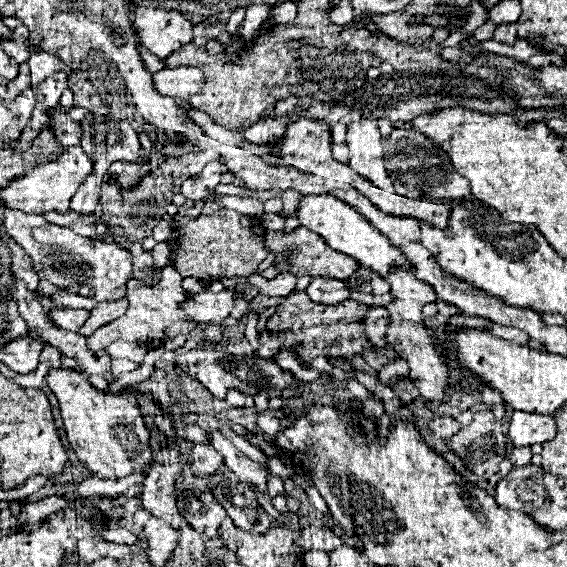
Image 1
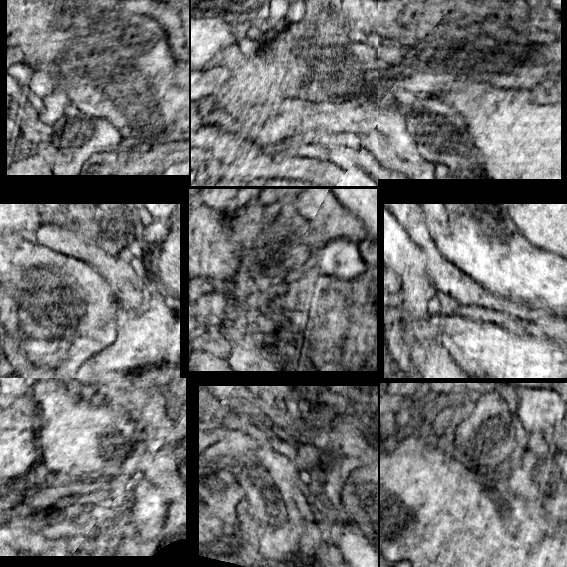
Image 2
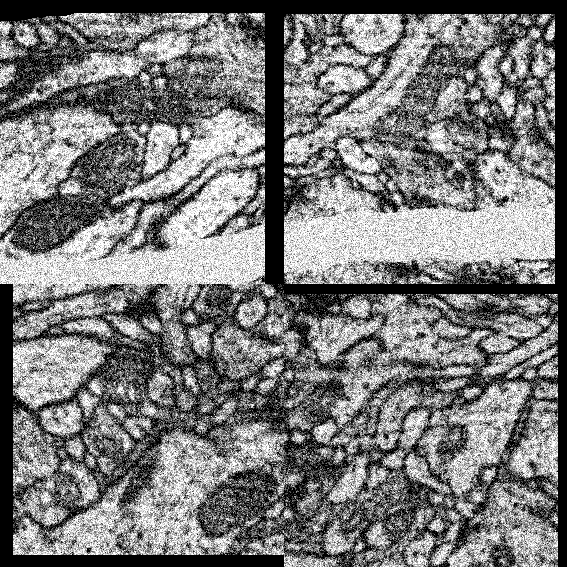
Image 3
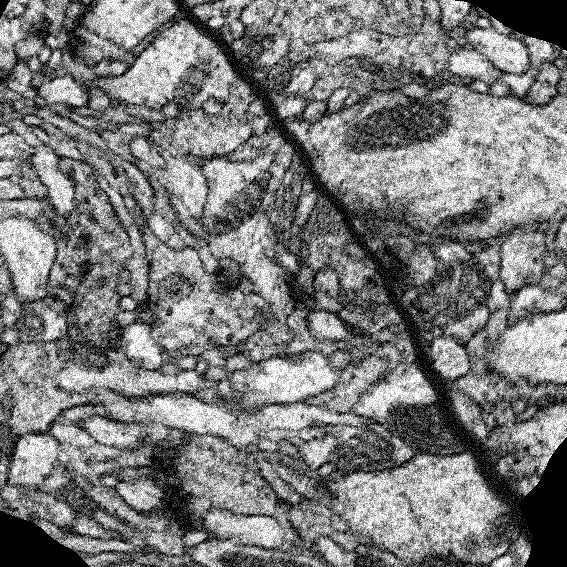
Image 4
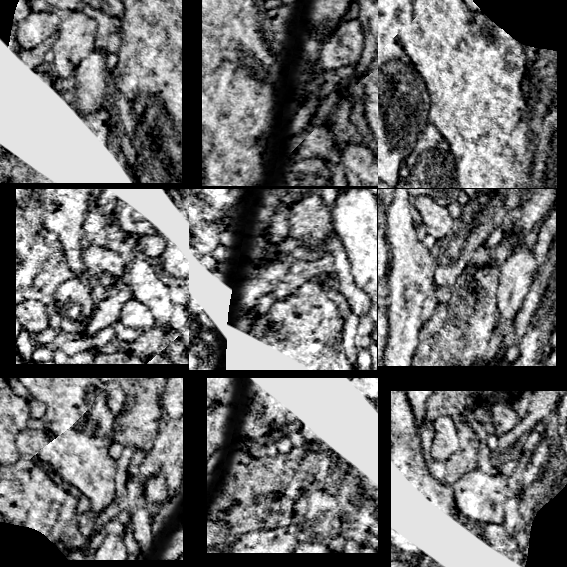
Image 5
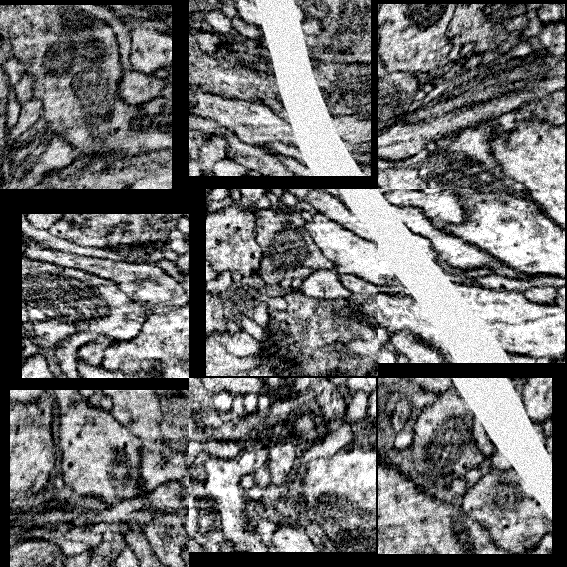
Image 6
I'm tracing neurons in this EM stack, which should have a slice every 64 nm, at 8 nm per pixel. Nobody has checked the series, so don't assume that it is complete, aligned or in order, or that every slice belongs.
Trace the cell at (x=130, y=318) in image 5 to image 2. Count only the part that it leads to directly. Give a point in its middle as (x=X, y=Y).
(x=230, y=449)

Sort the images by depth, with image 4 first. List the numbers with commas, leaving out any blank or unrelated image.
4, 5, 3, 1, 2, 6

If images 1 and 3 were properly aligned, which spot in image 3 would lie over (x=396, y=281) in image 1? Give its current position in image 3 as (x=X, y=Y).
(x=186, y=296)

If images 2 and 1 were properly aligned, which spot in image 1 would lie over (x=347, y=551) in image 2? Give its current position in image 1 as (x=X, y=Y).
(x=333, y=554)

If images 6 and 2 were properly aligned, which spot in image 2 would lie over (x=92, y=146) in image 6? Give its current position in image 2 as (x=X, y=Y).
(x=137, y=129)

